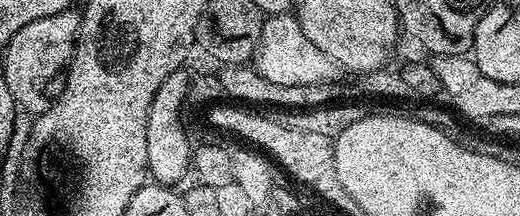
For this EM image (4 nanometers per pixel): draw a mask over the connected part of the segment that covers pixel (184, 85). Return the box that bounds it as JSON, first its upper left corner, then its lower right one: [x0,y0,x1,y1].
[147,68,191,186]

